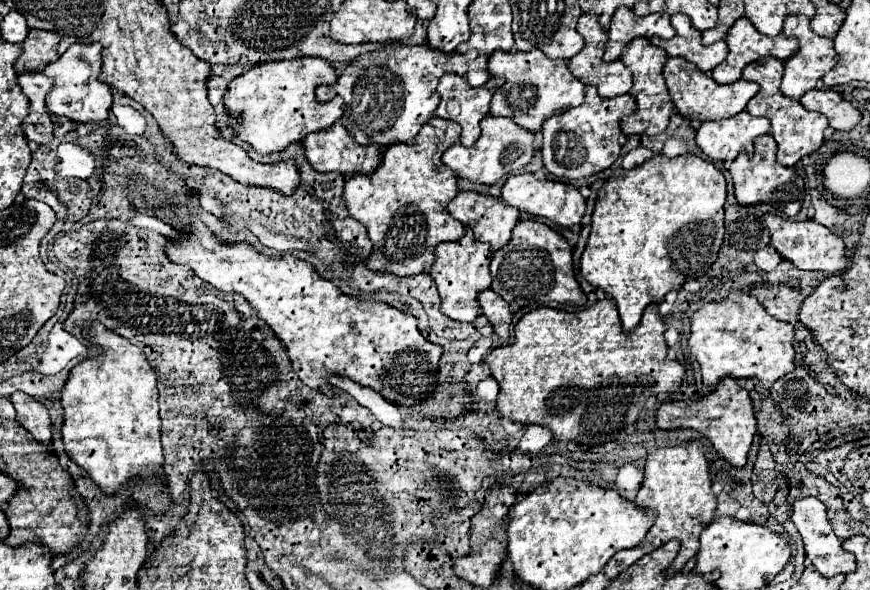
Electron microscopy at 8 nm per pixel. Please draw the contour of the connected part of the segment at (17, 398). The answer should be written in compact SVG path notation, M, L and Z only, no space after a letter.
M24 392L12 394L10 402L14 404L18 412L16 420L20 422L20 426L24 426L38 442L50 446L52 444L52 422L50 422L48 408Z

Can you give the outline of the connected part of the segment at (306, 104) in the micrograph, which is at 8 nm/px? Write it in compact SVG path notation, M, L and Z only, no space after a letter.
M294 58L294 60L252 66L248 72L236 76L230 82L230 90L224 96L224 106L226 106L228 118L230 118L228 126L240 140L248 142L258 154L282 152L290 144L302 142L304 136L308 136L310 132L320 132L320 130L330 128L342 116L342 104L344 104L342 98L334 98L332 106L322 106L320 102L316 102L316 96L314 96L314 90L318 86L334 84L336 80L338 80L338 76L334 74L334 68L330 66L330 62L326 62L322 58Z

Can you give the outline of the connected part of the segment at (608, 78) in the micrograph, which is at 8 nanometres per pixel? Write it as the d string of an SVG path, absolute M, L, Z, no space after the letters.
M582 14L580 20L578 20L578 32L584 36L586 44L584 44L584 48L568 62L572 74L574 74L576 78L580 78L586 86L598 88L598 94L600 94L602 98L616 98L616 96L628 94L628 90L632 88L632 74L628 72L628 68L626 68L620 60L610 62L610 64L606 64L606 62L602 60L604 44L608 42L608 38L606 38L606 32L600 28L596 14Z

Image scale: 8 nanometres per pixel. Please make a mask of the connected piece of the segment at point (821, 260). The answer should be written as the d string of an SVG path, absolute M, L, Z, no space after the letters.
M764 214L766 226L770 230L770 244L778 250L778 254L784 260L790 260L796 268L800 270L822 270L828 274L842 272L848 264L846 260L846 248L840 236L832 234L828 228L814 220L804 220L804 222L792 222L778 218L774 214Z

